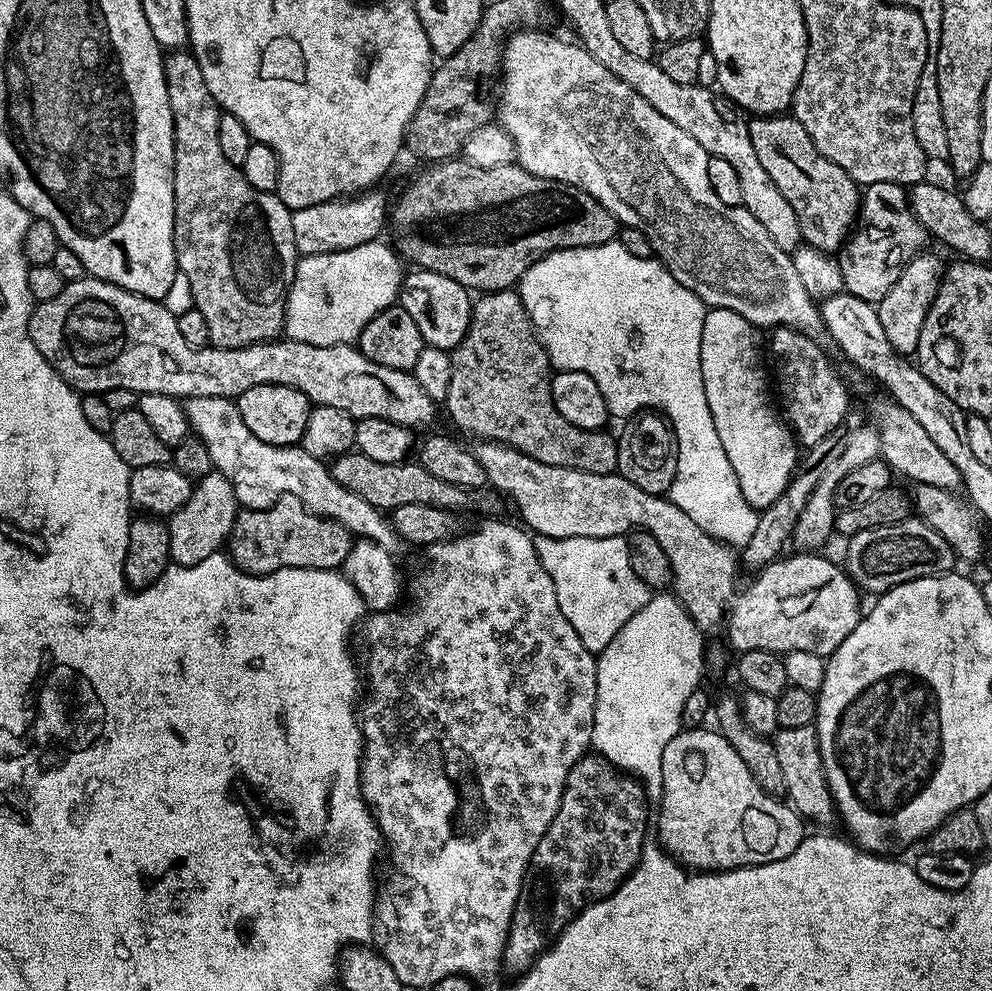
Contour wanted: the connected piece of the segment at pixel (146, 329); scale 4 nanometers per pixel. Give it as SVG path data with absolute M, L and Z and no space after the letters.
M81 278L65 283L57 297L35 305L28 332L34 346L38 346L56 373L81 394L103 394L121 387L139 394L233 399L246 394L246 390L254 390L254 386L281 384L306 394L313 405L334 406L334 410L342 410L357 420L386 418L386 422L398 422L413 430L426 427L435 418L438 408L437 401L426 394L412 372L382 366L363 356L359 347L352 344L310 346L306 342L277 338L245 348L195 348L182 338L178 318L163 302L127 292L108 280Z

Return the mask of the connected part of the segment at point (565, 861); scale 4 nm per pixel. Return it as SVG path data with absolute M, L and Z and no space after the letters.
M586 754L570 770L554 822L542 834L542 842L534 850L524 875L524 885L508 927L508 940L504 944L503 963L523 974L531 968L536 957L545 951L564 931L566 925L594 900L600 900L624 883L624 879L640 863L645 850L644 835L650 832L650 816L644 805L646 793L635 776L619 769L599 754Z

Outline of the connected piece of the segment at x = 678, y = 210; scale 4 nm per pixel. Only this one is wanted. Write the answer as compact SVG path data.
M521 30L511 33L504 41L504 51L502 53L502 76L504 72L504 89L500 92L500 108L498 104L498 123L504 131L510 134L510 138L516 147L515 163L525 168L530 174L538 178L547 180L557 180L563 184L569 184L575 188L582 189L586 194L590 194L606 210L610 210L616 215L617 221L628 222L633 218L632 212L636 215L635 223L647 232L647 238L651 241L655 255L662 258L662 262L682 282L682 286L692 289L692 293L699 298L708 308L725 308L734 310L736 314L742 314L757 330L775 330L778 328L796 328L813 338L819 337L822 332L820 310L817 301L808 293L806 286L802 286L802 278L798 278L798 270L794 270L794 262L791 255L776 247L765 226L754 218L754 214L745 210L733 210L722 204L718 194L714 192L714 186L710 182L710 174L707 172L709 154L702 145L690 136L681 126L676 126L669 118L663 117L652 106L646 98L636 92L624 80L619 80L612 71L602 62L595 60L589 52L579 43L571 42L567 44L564 40L559 40L556 36L547 36L541 30Z

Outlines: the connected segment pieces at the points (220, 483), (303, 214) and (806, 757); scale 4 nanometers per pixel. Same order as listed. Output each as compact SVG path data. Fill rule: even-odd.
M213 470L195 481L188 501L177 512L173 512L167 521L171 559L177 565L193 568L206 558L217 555L223 549L220 547L229 543L237 511L236 488L221 472Z
M369 190L342 200L322 202L318 206L297 208L292 212L292 229L296 251L300 256L330 254L338 250L350 250L377 239L386 228L386 217L390 212L390 200L380 190Z
M780 728L775 733L774 743L778 762L782 766L784 792L793 808L805 821L828 824L837 819L836 804L832 801L830 786L826 782L826 770L822 766L822 754L818 746L818 734L811 728Z

